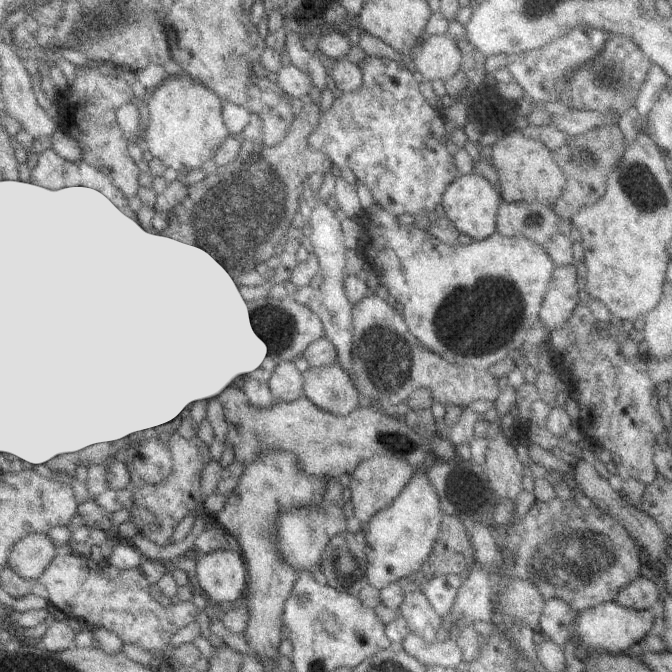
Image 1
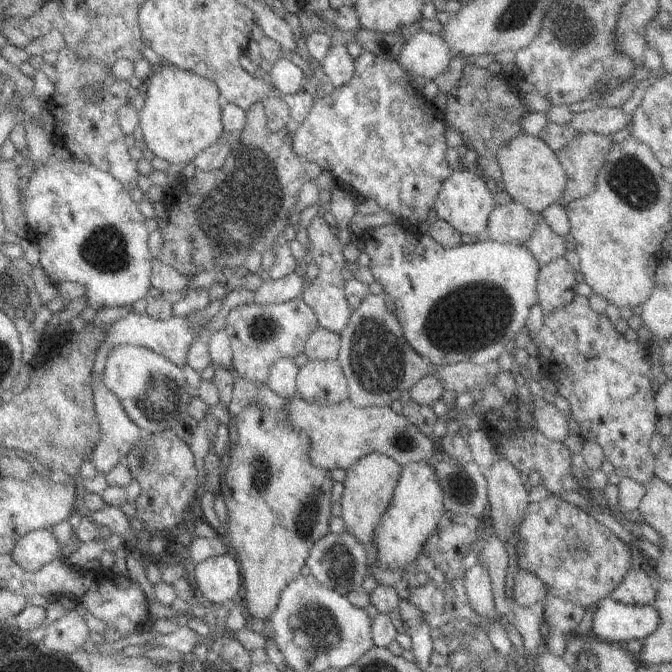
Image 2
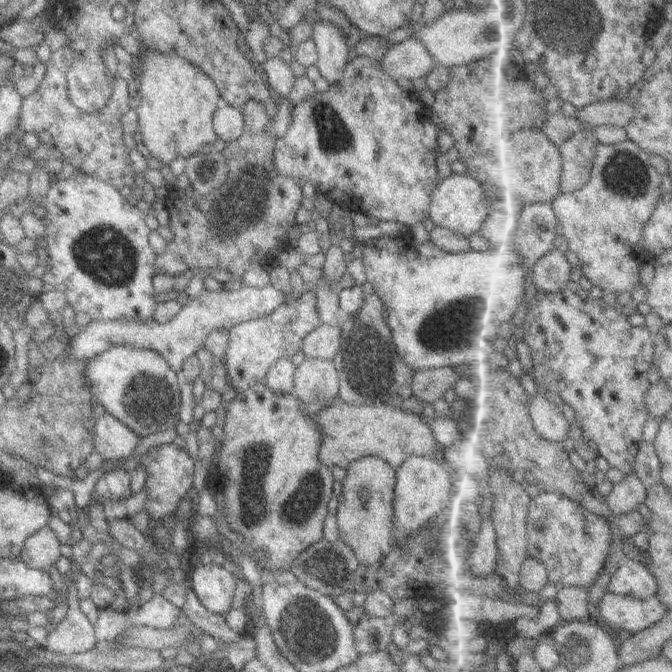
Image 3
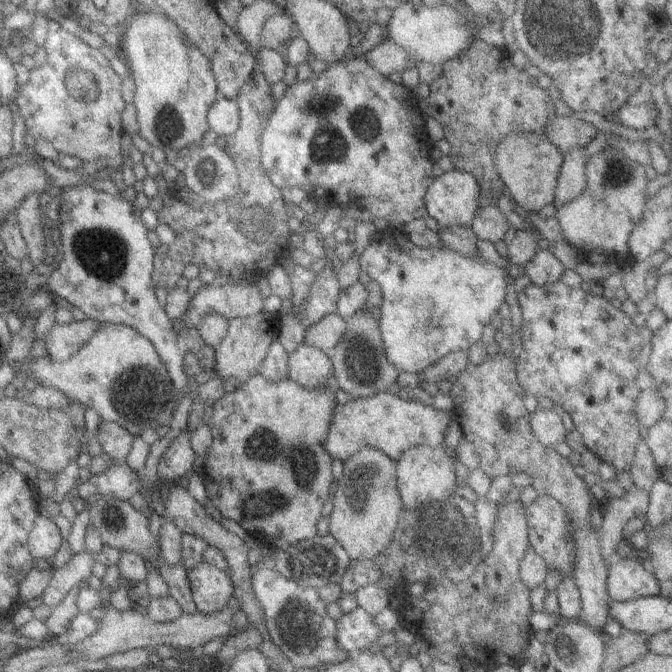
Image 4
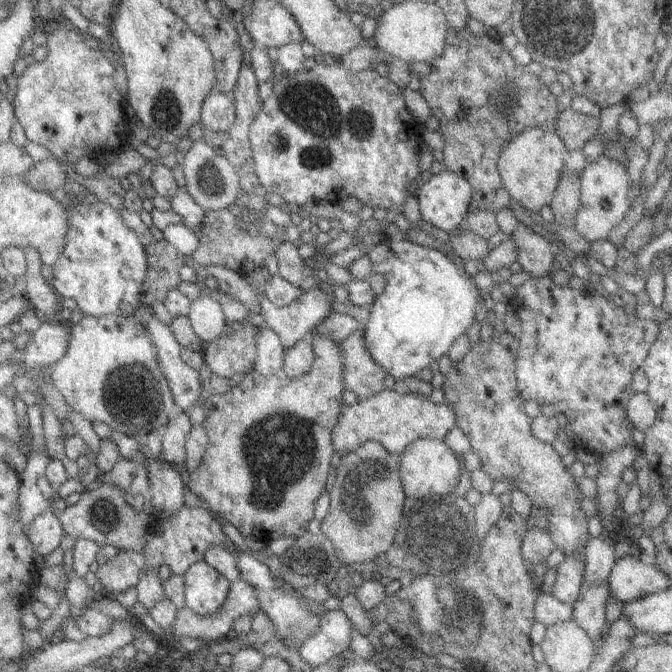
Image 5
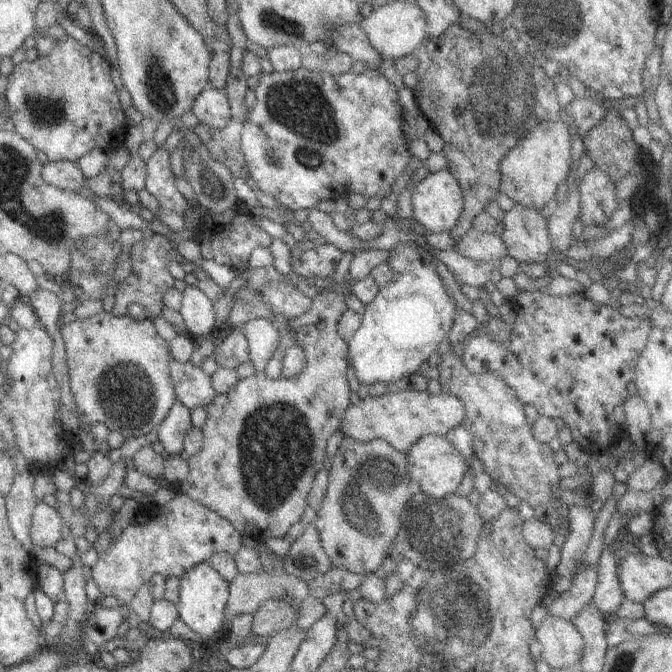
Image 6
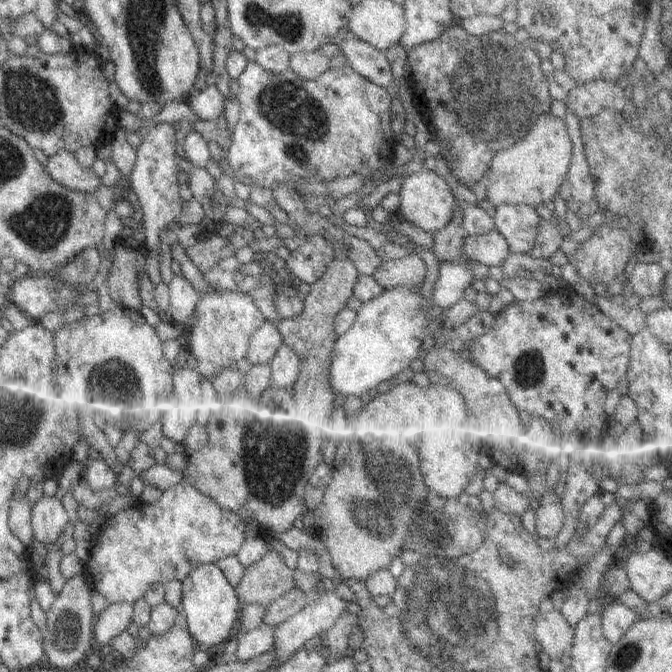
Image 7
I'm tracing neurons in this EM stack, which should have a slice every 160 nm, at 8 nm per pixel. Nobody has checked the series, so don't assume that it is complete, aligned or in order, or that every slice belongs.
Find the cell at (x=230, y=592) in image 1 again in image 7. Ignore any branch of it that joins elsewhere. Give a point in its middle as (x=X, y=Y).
(x=210, y=603)

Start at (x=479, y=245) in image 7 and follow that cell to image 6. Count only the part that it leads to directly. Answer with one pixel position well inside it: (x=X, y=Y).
(x=477, y=246)

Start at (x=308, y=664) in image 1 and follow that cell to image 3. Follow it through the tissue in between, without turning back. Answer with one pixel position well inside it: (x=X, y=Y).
(x=314, y=634)

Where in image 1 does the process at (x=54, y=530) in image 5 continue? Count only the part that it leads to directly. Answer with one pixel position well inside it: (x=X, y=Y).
(x=32, y=554)

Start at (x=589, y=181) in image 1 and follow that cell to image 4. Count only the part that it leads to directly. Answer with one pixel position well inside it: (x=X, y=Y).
(x=571, y=177)

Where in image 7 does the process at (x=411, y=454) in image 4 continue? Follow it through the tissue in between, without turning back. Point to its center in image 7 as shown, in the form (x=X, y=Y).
(x=446, y=463)

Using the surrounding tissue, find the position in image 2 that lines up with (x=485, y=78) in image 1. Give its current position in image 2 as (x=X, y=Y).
(x=485, y=78)

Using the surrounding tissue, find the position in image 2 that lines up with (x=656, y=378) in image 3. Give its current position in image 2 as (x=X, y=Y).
(x=656, y=382)

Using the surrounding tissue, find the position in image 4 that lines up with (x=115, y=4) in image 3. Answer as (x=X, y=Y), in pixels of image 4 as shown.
(x=115, y=0)

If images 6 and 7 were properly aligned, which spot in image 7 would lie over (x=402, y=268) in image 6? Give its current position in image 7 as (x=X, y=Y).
(x=397, y=268)

